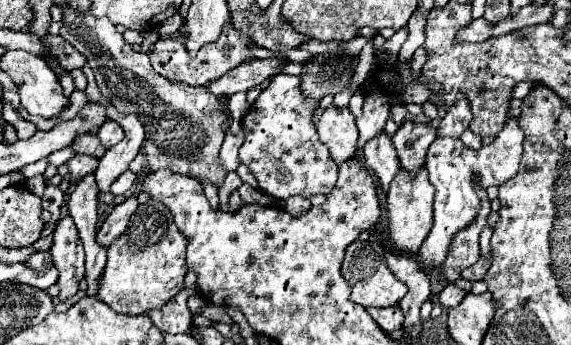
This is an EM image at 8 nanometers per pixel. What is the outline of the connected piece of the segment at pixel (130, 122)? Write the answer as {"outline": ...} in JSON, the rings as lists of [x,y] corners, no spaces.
{"outline":[[[88,62],[82,68],[83,73],[87,78],[87,88],[85,90],[89,102],[98,102],[102,104],[110,119],[118,121],[126,133],[126,137],[110,147],[98,161],[98,169],[96,169],[96,183],[100,191],[110,191],[110,185],[124,173],[128,171],[128,163],[136,157],[136,153],[142,147],[144,141],[144,127],[138,121],[136,115],[132,113],[119,112],[111,102],[103,97],[99,88],[97,87],[96,80],[92,69],[89,67]]]}

